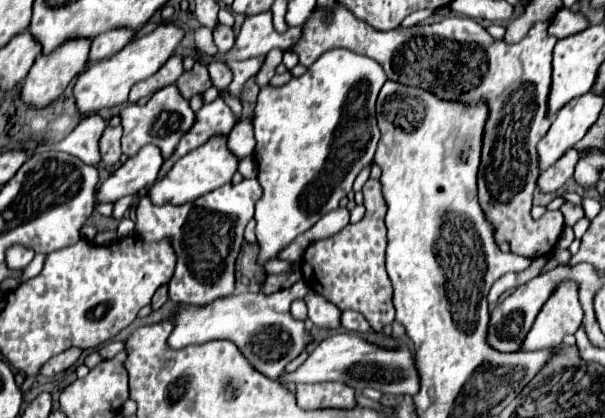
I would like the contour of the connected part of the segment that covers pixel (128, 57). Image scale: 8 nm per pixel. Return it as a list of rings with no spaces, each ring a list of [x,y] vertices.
[[[164,25],[156,31],[140,37],[136,43],[128,43],[120,53],[112,55],[110,59],[102,59],[98,63],[92,63],[76,81],[74,85],[74,97],[76,105],[84,115],[90,115],[92,111],[98,111],[102,107],[114,107],[128,99],[128,91],[134,83],[144,81],[152,77],[174,53],[174,49],[184,39],[184,29],[176,25]]]

